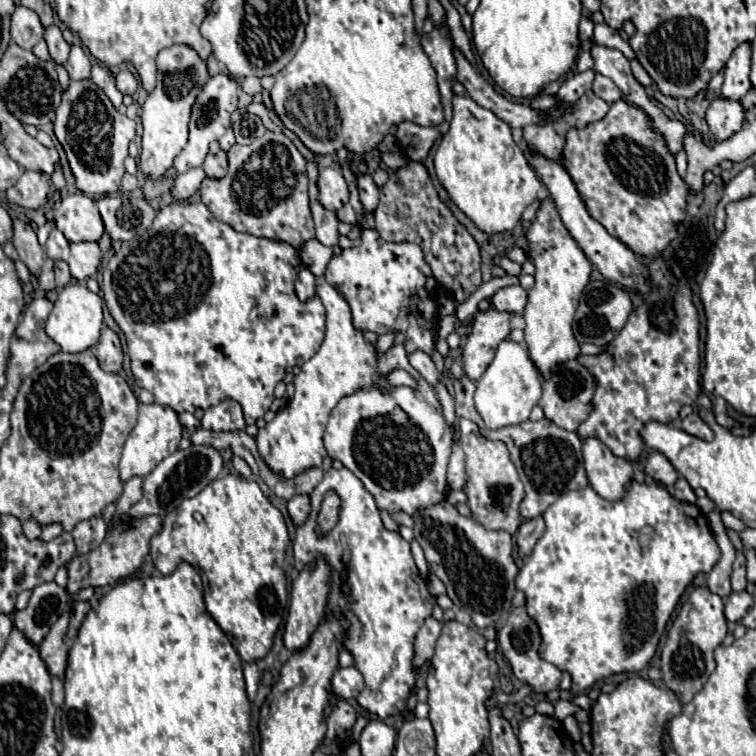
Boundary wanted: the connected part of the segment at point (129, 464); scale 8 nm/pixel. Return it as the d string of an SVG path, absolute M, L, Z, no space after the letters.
M139 402L139 420L125 442L121 464L119 464L121 480L125 482L125 480L129 480L129 476L135 476L135 474L147 476L165 456L169 456L171 452L177 450L181 434L183 434L183 426L181 426L177 412L173 408L161 406L161 404Z

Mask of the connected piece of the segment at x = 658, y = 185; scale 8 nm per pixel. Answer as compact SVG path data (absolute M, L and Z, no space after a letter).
M625 100L611 104L607 116L593 122L581 130L569 130L565 144L567 172L573 178L579 196L583 198L587 212L603 224L603 228L625 242L637 256L653 256L669 246L673 236L677 236L677 226L685 218L687 208L687 188L683 188L683 178L677 172L675 156L669 152L665 140L651 128L651 120L645 110Z

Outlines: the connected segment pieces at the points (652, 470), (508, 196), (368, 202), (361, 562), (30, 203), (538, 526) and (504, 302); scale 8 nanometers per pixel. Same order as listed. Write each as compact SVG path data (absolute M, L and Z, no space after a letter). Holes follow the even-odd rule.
M651 452L647 456L647 460L645 460L645 474L651 476L655 482L663 484L663 486L673 486L675 480L679 478L679 474L671 466L671 462L659 452Z
M469 94L453 98L453 120L435 152L435 172L451 200L487 234L513 230L523 210L543 190L523 148L515 142L511 126L481 108Z
M367 174L357 176L357 188L359 188L359 196L361 196L365 210L369 214L373 214L377 210L377 204L379 204L379 188L371 180L371 176L367 176Z
M331 468L325 472L323 482L311 492L311 512L307 522L297 526L293 550L297 570L303 570L319 558L325 558L331 568L325 616L341 616L349 622L343 634L343 646L351 652L355 668L365 678L365 688L357 696L357 702L381 720L401 712L407 696L415 688L417 674L413 674L411 668L413 640L435 606L435 598L415 566L409 542L405 542L399 532L391 532L383 526L379 508L361 480L347 468ZM329 488L341 496L341 516L333 532L321 538L315 532L315 518L323 494Z
M25 170L21 180L7 190L9 204L17 204L23 208L41 208L47 204L47 194L51 190L49 176L43 172Z
M543 516L531 518L527 522L521 524L519 534L517 534L517 546L519 546L519 556L529 556L529 552L533 550L533 546L537 544L537 540L543 536L545 532L545 520Z
M511 284L511 286L505 286L501 290L497 290L491 298L491 304L497 308L497 310L507 310L511 314L517 314L525 308L525 302L527 302L527 292L519 286L519 284Z

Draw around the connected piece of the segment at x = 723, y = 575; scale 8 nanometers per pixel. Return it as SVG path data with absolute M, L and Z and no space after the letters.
M719 510L709 512L707 518L709 518L709 524L713 528L715 540L717 540L719 548L721 548L721 554L723 554L721 560L717 562L717 566L707 576L707 588L713 594L717 594L717 596L727 598L731 594L731 582L729 582L729 578L731 578L731 566L733 566L733 560L735 560L735 548L733 548L733 544L729 542L727 534L725 534L725 526L721 522Z

